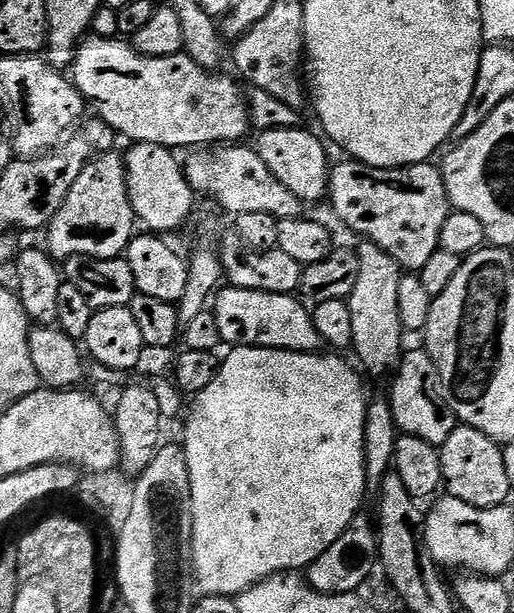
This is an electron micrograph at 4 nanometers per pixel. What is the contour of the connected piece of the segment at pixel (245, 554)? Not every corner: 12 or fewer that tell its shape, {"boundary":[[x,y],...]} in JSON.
{"boundary":[[233,346],[184,427],[194,583],[306,569],[361,514],[360,379]]}

